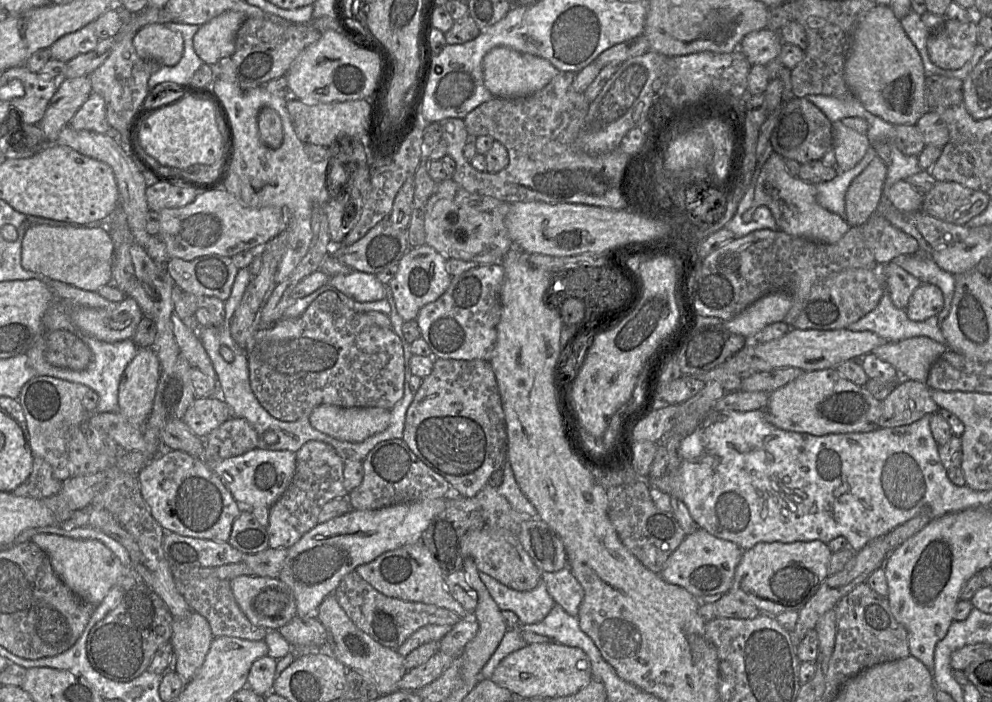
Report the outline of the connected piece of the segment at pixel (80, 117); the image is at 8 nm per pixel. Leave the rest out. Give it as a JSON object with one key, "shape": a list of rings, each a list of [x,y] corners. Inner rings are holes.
{"shape":[[[92,92],[69,125],[76,130],[89,130],[101,134],[110,133],[111,127],[107,121],[104,98],[100,94]]]}

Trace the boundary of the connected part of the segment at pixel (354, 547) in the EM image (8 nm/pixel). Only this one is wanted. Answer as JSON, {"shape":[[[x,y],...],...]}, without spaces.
{"shape":[[[448,498],[411,504],[398,504],[374,510],[352,509],[345,515],[316,525],[288,554],[279,579],[293,591],[297,615],[317,616],[322,601],[332,594],[341,580],[360,565],[368,564],[381,554],[421,541],[424,531],[447,505]]]}

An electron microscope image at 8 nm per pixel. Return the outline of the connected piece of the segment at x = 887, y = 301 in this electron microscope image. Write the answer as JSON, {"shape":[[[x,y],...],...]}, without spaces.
{"shape":[[[887,292],[871,312],[848,325],[850,331],[871,331],[888,342],[898,342],[914,337],[928,337],[945,344],[939,327],[938,315],[924,321],[912,321],[904,309],[894,306]]]}

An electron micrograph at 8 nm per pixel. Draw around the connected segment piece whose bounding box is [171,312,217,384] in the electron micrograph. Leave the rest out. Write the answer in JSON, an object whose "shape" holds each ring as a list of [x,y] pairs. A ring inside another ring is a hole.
{"shape":[[[174,312],[171,320],[175,340],[181,355],[189,362],[191,367],[198,368],[210,379],[213,379],[216,384],[216,372],[199,336],[190,330]]]}

